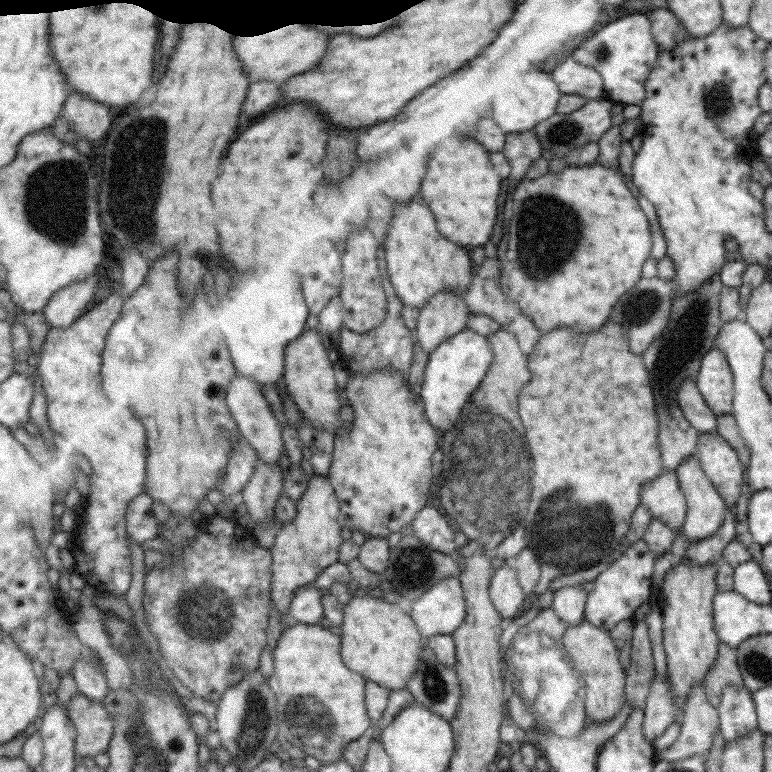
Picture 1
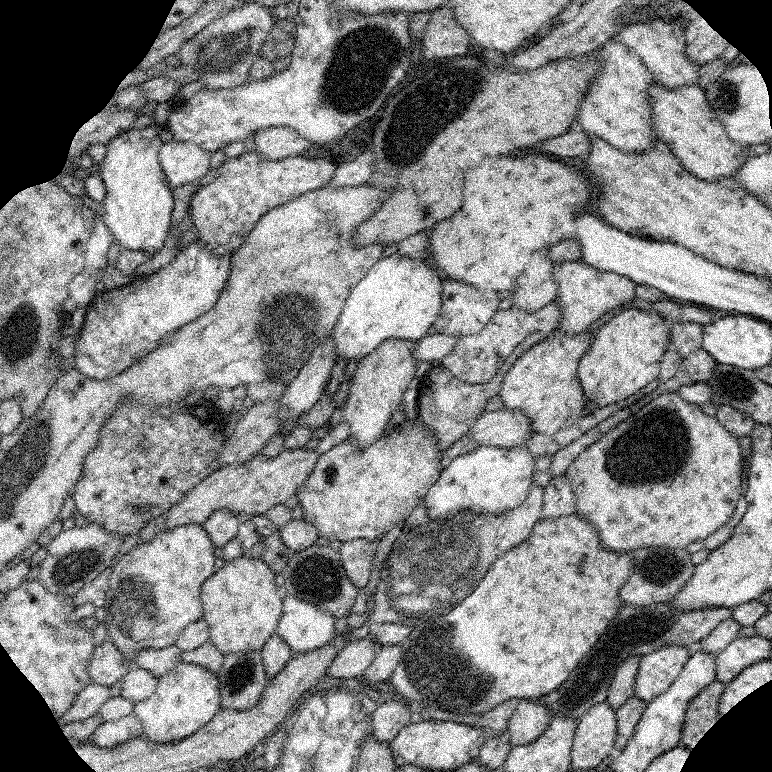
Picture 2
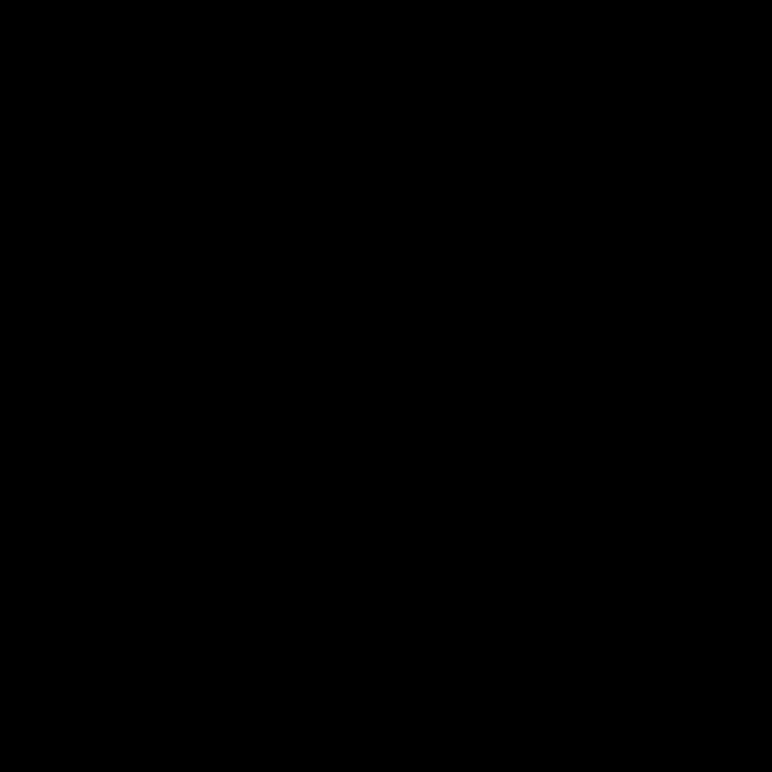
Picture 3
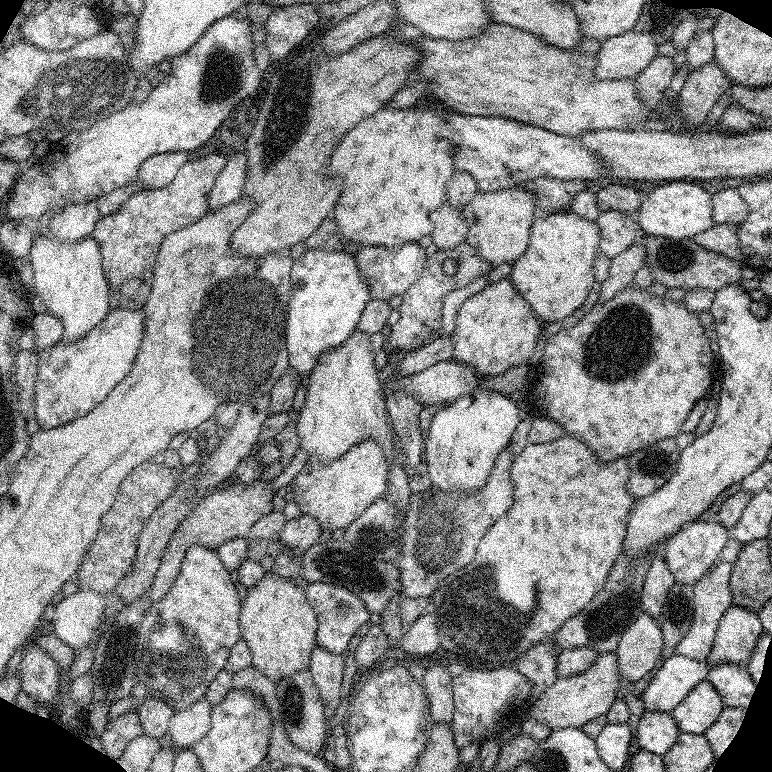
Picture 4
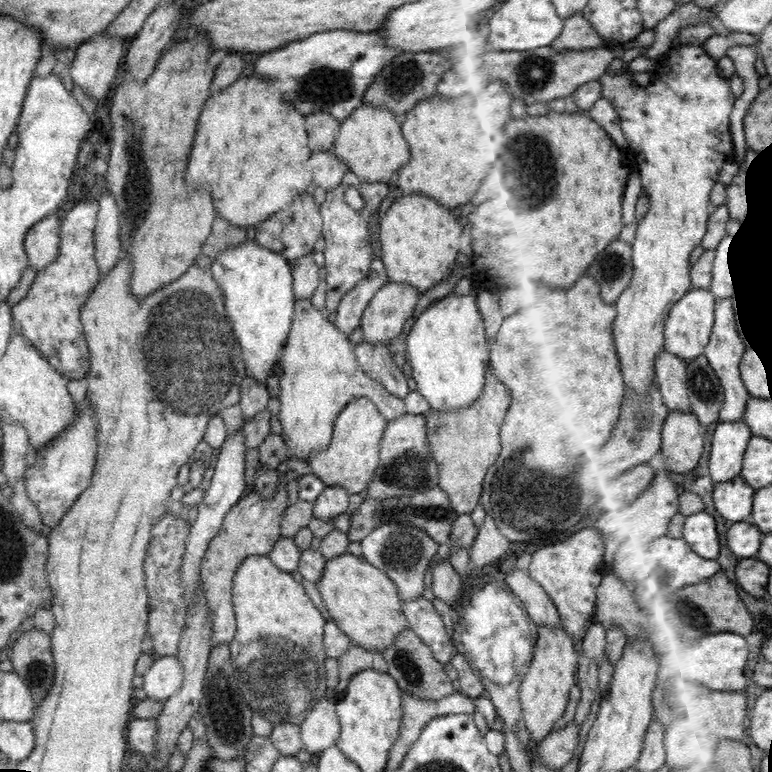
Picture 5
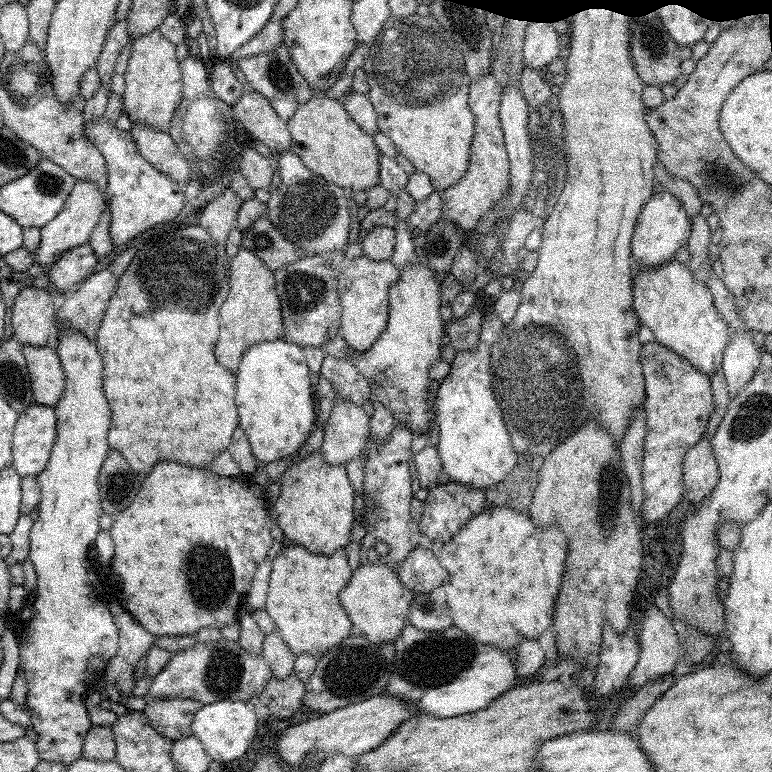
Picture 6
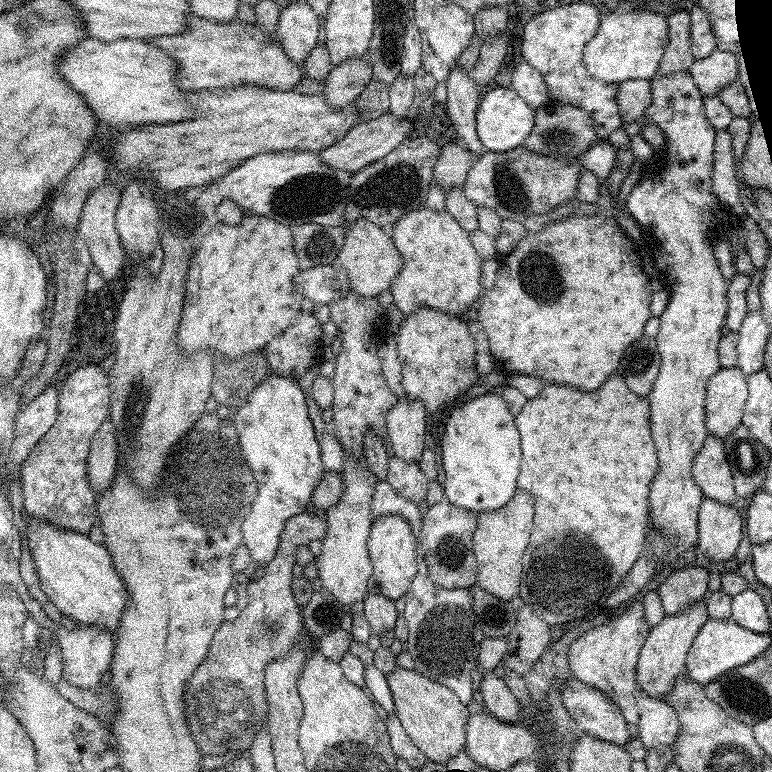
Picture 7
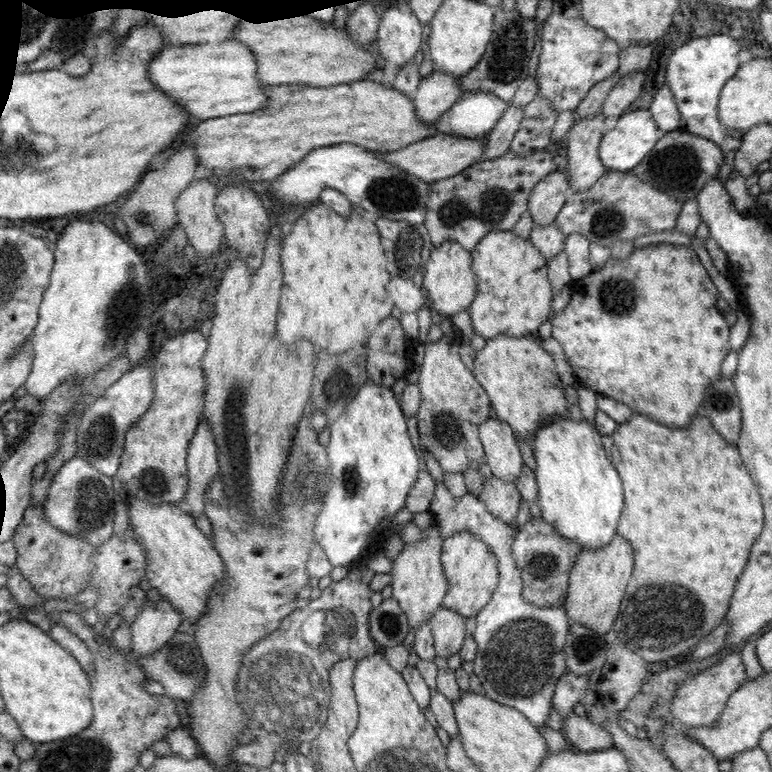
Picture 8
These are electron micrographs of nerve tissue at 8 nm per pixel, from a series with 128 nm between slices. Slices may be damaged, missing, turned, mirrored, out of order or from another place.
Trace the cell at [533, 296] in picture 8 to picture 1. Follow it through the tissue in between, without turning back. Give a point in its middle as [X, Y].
[461, 186]

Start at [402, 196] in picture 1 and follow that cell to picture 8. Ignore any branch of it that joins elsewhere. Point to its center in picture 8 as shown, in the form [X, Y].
[450, 282]

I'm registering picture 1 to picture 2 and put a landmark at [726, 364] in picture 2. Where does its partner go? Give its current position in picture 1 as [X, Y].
[532, 128]

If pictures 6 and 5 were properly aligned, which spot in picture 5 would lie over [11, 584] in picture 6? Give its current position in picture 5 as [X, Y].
[726, 186]

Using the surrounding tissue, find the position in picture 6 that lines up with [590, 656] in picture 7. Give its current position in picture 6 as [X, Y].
[158, 192]

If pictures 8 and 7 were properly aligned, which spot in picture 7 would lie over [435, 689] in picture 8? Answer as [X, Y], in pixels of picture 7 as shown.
[377, 680]

